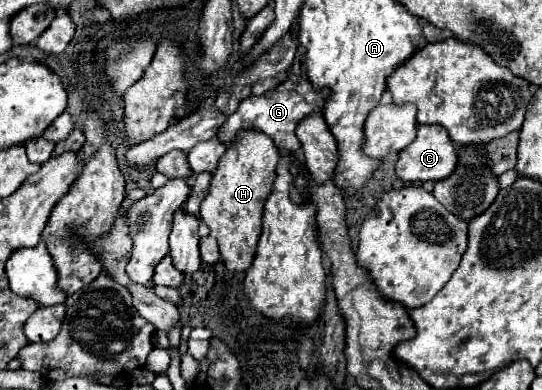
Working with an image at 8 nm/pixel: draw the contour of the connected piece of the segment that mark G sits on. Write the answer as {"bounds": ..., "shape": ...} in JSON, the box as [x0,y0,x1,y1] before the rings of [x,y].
{"bounds":[218,75,330,153],"shape":[[[290,75],[280,87],[260,95],[260,97],[248,97],[240,103],[240,107],[226,119],[226,123],[220,127],[220,135],[218,139],[222,143],[230,143],[234,137],[236,137],[236,131],[238,129],[246,129],[246,127],[254,127],[254,129],[260,129],[264,131],[268,137],[272,137],[272,141],[276,143],[278,149],[284,149],[284,151],[290,151],[290,153],[296,153],[298,151],[298,137],[296,137],[296,127],[298,123],[312,115],[312,113],[322,113],[324,109],[324,103],[328,101],[330,97],[330,89],[324,87],[324,89],[314,89],[314,85],[306,79],[306,77],[300,77],[300,75]]]}

